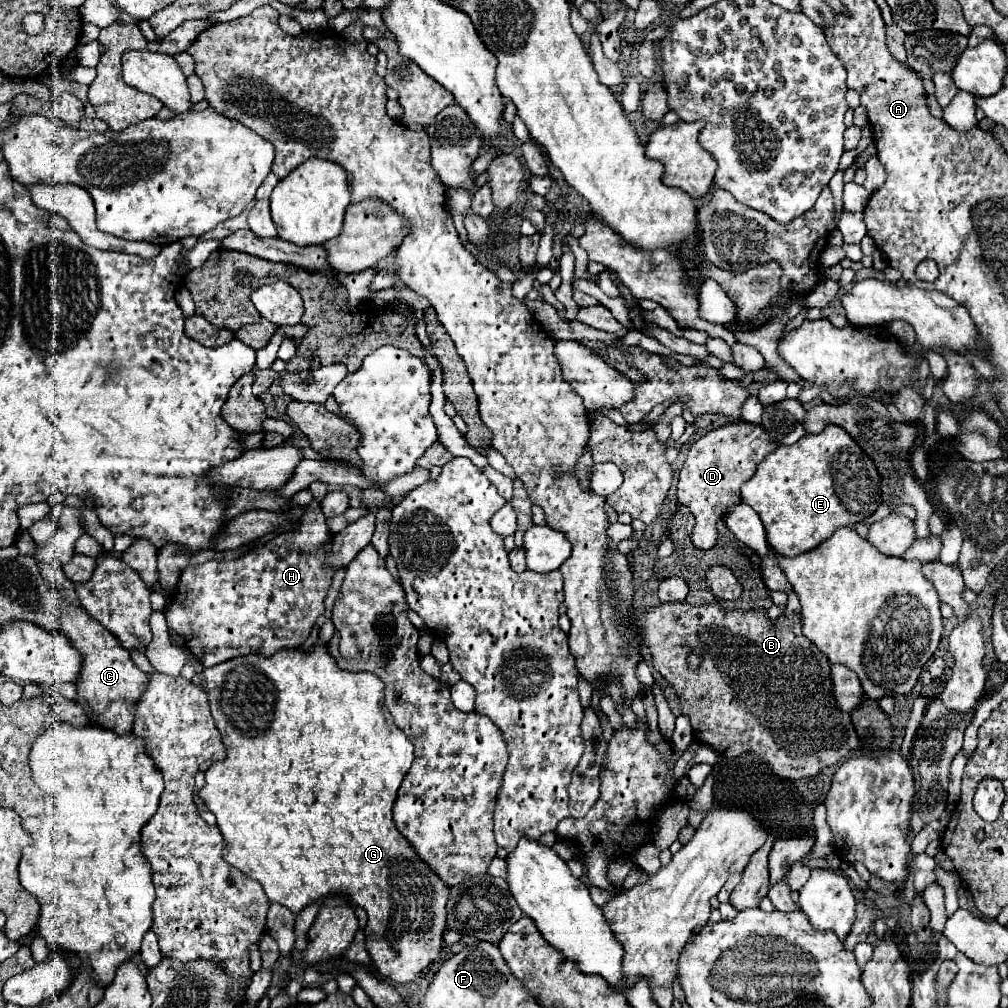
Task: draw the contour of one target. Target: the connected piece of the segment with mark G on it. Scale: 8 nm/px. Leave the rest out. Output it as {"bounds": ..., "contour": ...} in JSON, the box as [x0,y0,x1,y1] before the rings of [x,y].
{"bounds":[198,645,450,983],"contour":[[[318,645],[312,653],[304,653],[298,649],[280,649],[272,657],[236,657],[234,661],[226,661],[216,667],[202,669],[204,675],[204,691],[210,699],[210,709],[216,721],[216,727],[222,735],[222,741],[226,745],[226,759],[212,763],[212,767],[204,773],[206,783],[198,791],[198,797],[204,801],[204,805],[216,815],[216,825],[220,827],[224,835],[224,861],[242,871],[246,877],[256,879],[262,887],[266,897],[272,903],[280,903],[292,913],[300,913],[310,903],[330,897],[330,895],[342,895],[350,899],[352,903],[360,905],[368,913],[368,925],[366,925],[366,951],[372,959],[372,965],[376,971],[392,979],[394,983],[410,983],[422,973],[432,961],[440,957],[442,951],[442,937],[446,933],[446,901],[450,887],[428,867],[426,861],[418,857],[414,847],[402,837],[398,831],[394,819],[392,819],[392,805],[396,801],[398,787],[402,785],[402,779],[406,771],[410,769],[414,761],[414,745],[408,741],[408,737],[394,725],[394,719],[390,711],[384,705],[384,689],[382,681],[374,677],[372,673],[346,673],[338,669],[336,661],[330,657],[324,645]]]}

